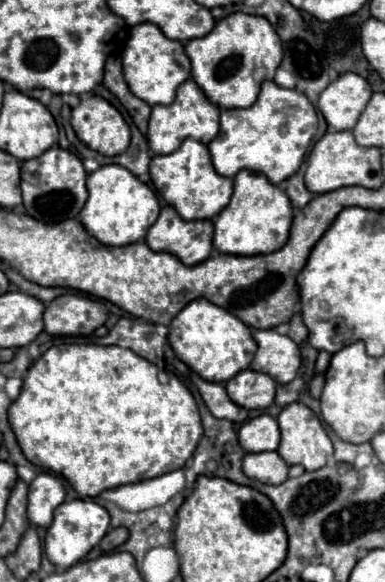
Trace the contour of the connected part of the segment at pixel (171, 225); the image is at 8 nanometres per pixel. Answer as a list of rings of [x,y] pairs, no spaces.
[[[163,207],[159,219],[147,233],[147,245],[153,251],[167,251],[185,265],[201,263],[213,251],[213,223],[185,221],[173,207]]]

